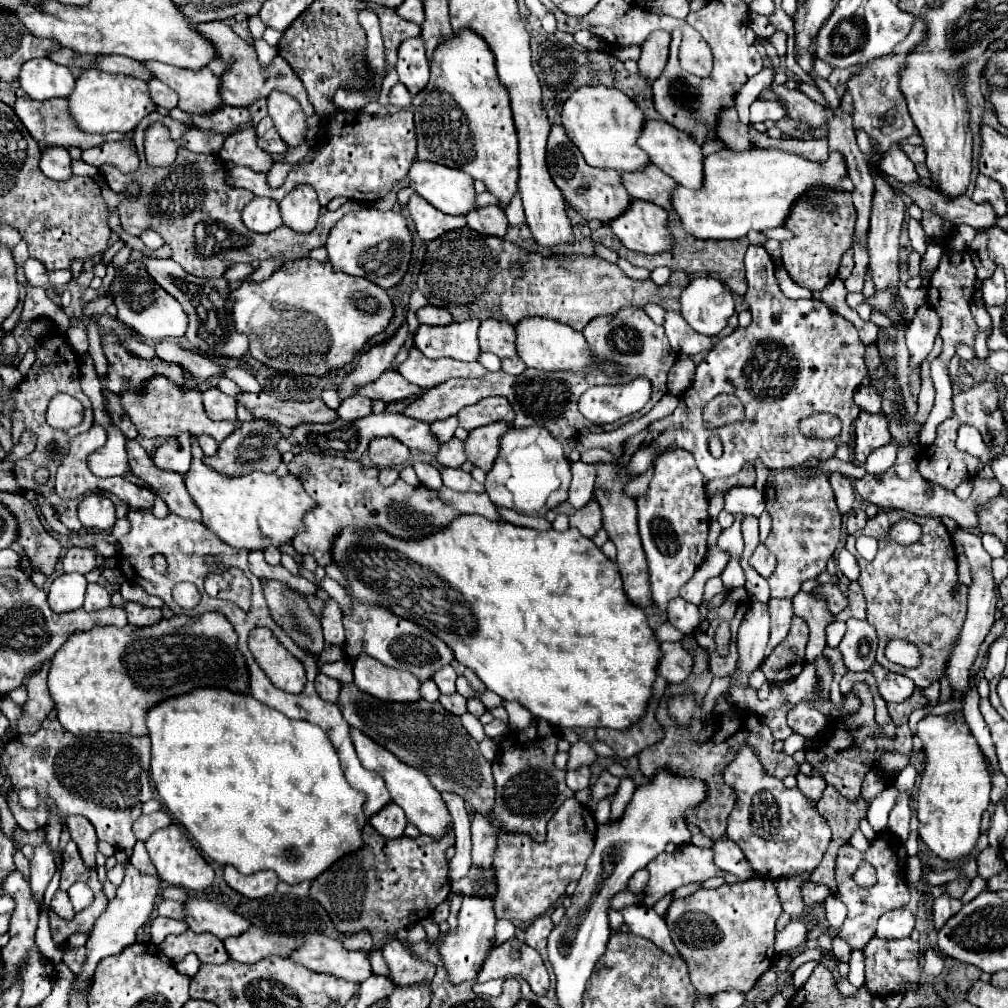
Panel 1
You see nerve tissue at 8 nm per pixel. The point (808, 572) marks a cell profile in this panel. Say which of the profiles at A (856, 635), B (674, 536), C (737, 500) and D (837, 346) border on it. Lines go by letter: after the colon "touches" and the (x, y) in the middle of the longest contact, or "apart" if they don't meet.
A: apart
B: apart
C: touches (763, 502)
D: touches (778, 470)

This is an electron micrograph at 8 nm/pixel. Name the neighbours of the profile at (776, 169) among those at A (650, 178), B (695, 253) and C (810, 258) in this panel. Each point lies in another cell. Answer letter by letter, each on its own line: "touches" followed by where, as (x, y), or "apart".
A: touches (670, 197)
B: touches (714, 239)
C: touches (804, 193)

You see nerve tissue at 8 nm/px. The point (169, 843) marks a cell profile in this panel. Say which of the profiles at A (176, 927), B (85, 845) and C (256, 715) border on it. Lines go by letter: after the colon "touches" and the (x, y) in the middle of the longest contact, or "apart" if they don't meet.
A: apart
B: apart
C: touches (193, 842)

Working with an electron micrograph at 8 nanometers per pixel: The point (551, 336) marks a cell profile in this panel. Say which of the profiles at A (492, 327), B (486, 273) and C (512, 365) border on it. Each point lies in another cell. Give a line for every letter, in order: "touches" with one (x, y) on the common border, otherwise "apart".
A: touches (515, 339)
B: touches (550, 318)
C: touches (521, 359)

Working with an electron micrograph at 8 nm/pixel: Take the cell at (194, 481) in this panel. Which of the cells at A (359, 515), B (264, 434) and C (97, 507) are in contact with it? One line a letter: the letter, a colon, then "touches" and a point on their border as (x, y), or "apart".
A: touches (308, 496)
B: touches (234, 475)
C: apart

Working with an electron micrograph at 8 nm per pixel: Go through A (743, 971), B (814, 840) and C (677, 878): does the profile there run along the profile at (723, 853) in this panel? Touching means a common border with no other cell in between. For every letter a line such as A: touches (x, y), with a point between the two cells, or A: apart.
A: touches (746, 879)
B: touches (742, 854)
C: touches (721, 869)

